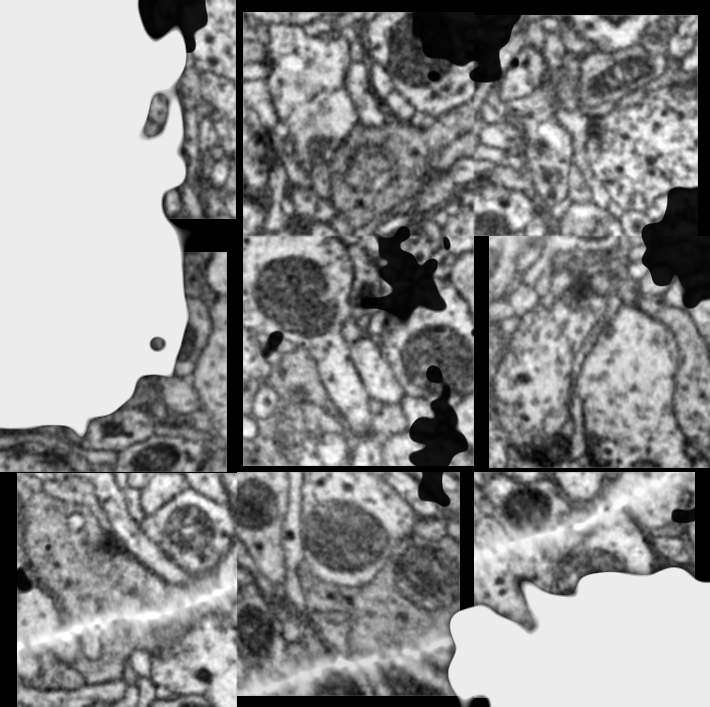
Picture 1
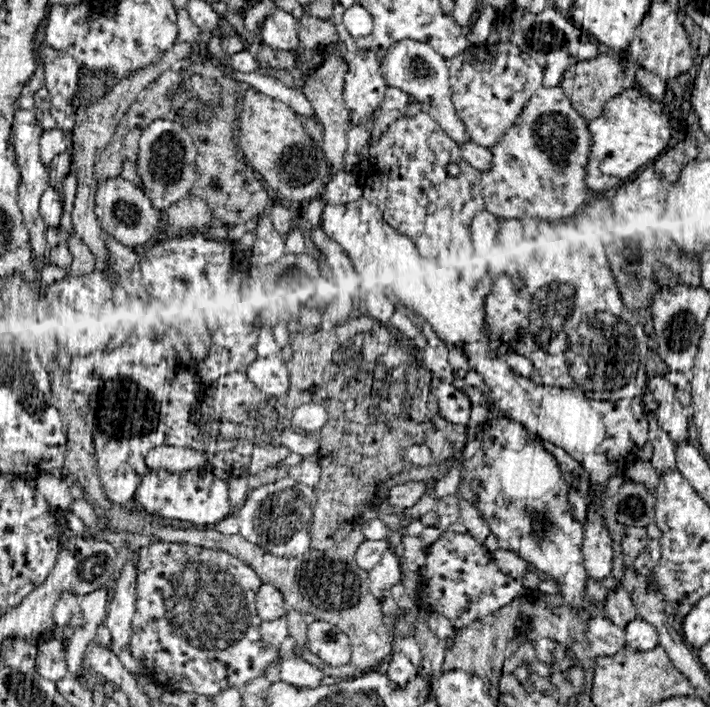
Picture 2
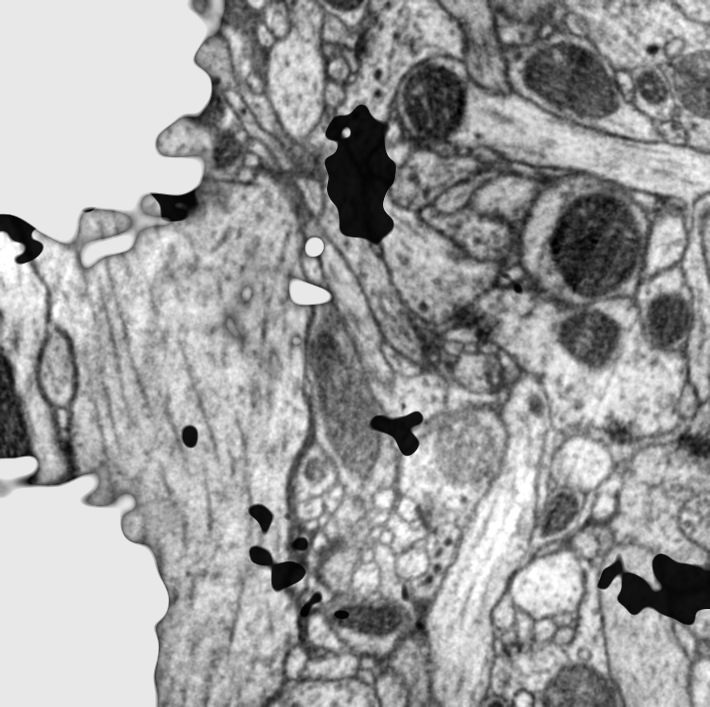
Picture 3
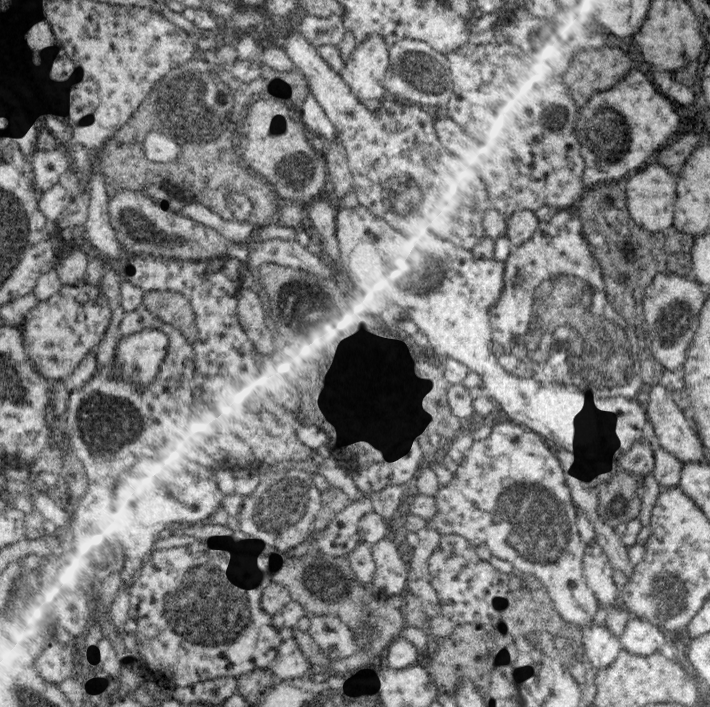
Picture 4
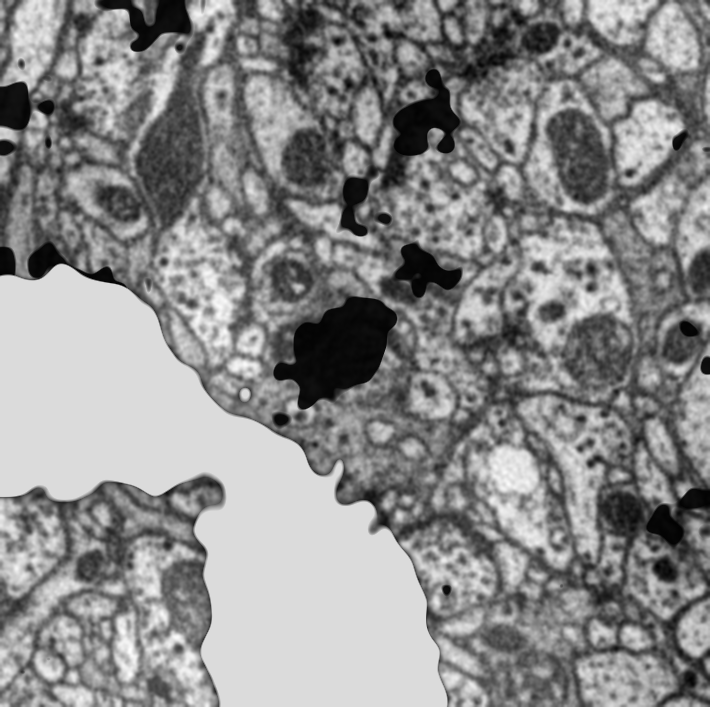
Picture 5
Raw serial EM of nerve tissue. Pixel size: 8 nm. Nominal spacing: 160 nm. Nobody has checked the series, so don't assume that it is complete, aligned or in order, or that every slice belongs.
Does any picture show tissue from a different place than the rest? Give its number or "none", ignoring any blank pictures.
3

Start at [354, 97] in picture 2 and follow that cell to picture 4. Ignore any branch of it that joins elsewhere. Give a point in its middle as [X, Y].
[364, 74]

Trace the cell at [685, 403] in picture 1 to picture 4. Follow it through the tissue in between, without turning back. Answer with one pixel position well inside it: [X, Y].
[255, 431]

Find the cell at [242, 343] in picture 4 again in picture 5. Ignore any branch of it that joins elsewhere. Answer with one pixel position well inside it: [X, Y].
[155, 109]

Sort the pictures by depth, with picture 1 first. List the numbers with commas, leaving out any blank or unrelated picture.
1, 4, 2, 5

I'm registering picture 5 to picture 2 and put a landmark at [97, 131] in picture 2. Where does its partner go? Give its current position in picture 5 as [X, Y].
[106, 128]

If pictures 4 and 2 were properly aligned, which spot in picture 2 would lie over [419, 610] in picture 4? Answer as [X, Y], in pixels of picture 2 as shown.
[422, 614]

